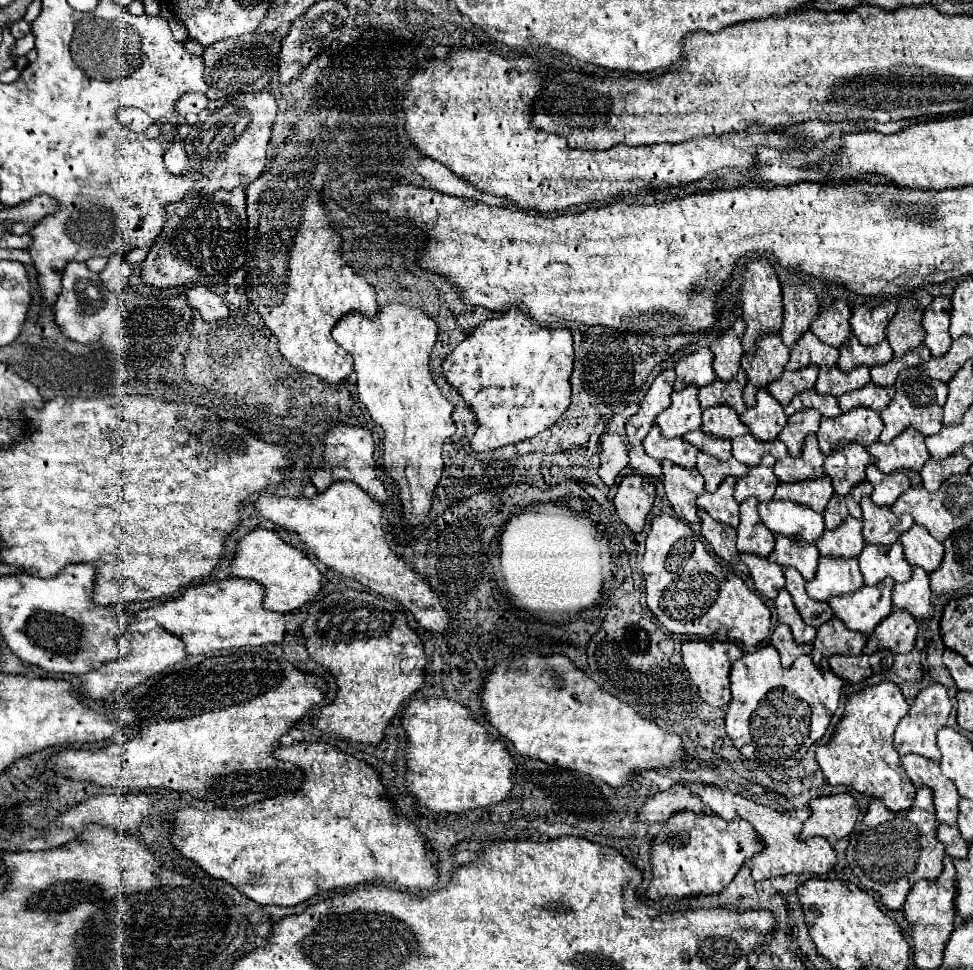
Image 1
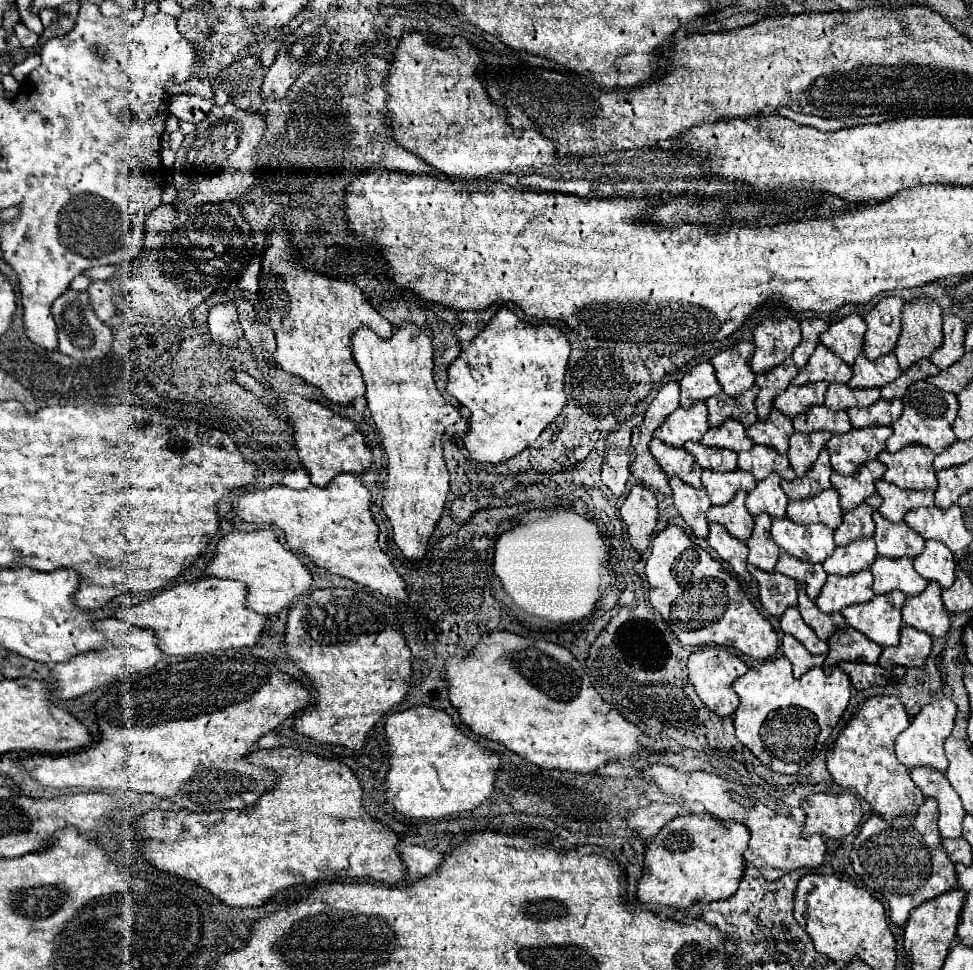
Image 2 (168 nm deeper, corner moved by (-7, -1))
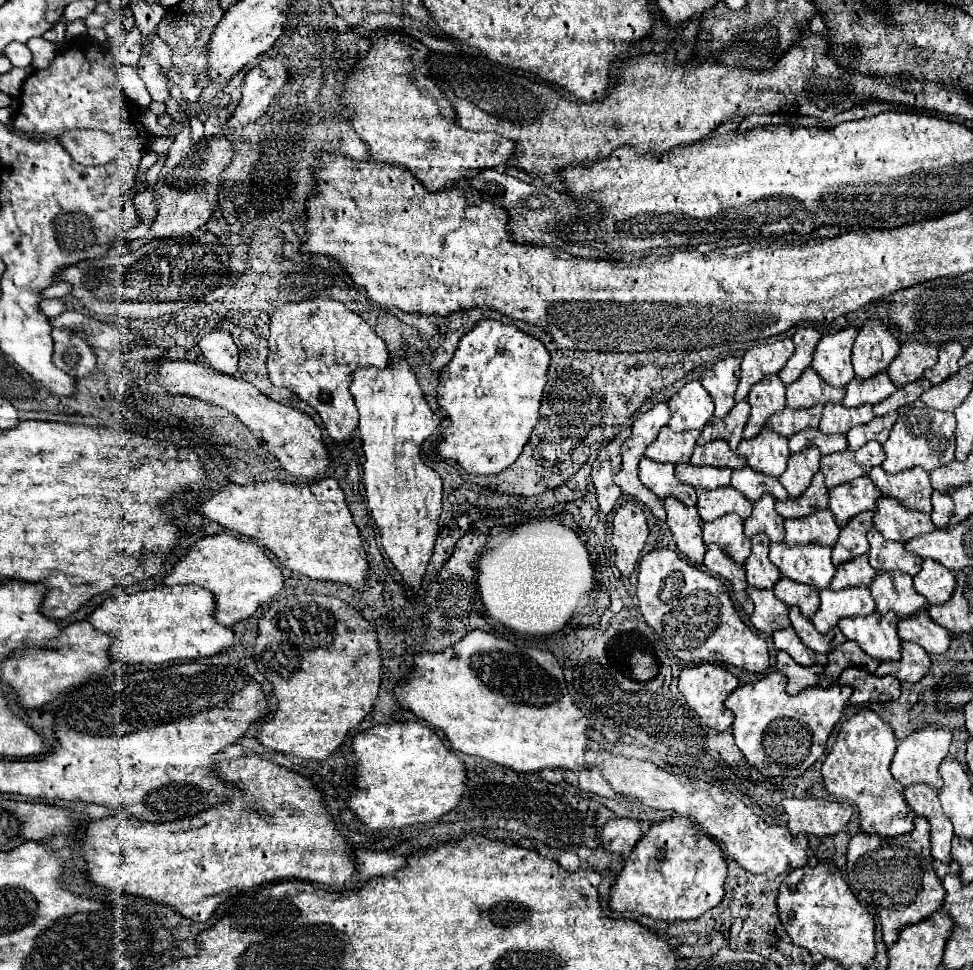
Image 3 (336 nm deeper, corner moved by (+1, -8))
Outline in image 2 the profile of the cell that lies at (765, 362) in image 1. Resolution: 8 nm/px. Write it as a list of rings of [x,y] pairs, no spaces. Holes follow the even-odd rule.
[[[787,359],[785,363],[773,367],[771,371],[767,373],[761,373],[757,377],[757,387],[759,387],[759,395],[755,399],[755,407],[757,407],[757,413],[759,413],[759,419],[765,421],[769,411],[771,411],[771,405],[773,405],[773,399],[785,391],[791,383],[791,379],[797,375],[797,367],[793,365],[791,359]]]

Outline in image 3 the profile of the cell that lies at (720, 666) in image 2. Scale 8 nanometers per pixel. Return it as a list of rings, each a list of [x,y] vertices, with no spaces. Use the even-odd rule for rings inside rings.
[[[699,664],[699,666],[687,666],[681,670],[679,676],[679,692],[685,696],[687,704],[699,714],[703,724],[707,724],[713,730],[727,730],[733,724],[733,713],[725,708],[725,698],[739,686],[739,680],[721,668],[719,664]]]

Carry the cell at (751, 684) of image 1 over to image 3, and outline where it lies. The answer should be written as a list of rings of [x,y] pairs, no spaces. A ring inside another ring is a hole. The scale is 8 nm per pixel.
[[[769,672],[767,676],[759,678],[757,682],[751,684],[743,684],[739,688],[735,688],[729,698],[725,700],[725,706],[735,714],[735,722],[733,722],[733,738],[735,744],[739,746],[739,750],[745,754],[747,762],[757,768],[761,772],[761,768],[765,768],[767,776],[801,776],[805,772],[807,766],[811,766],[825,748],[825,742],[831,734],[831,730],[835,728],[837,720],[841,718],[841,712],[847,704],[851,696],[851,688],[849,686],[839,686],[833,684],[829,688],[821,688],[821,686],[813,686],[813,688],[803,688],[797,696],[789,696],[785,692],[785,676],[781,672]]]

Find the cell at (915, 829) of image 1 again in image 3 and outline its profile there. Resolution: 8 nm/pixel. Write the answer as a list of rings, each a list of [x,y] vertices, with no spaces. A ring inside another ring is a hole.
[[[915,818],[913,832],[895,838],[881,838],[877,834],[859,832],[849,840],[847,852],[847,880],[857,900],[873,910],[883,928],[883,942],[895,944],[899,932],[915,922],[921,922],[943,906],[945,888],[933,870],[929,820]]]

